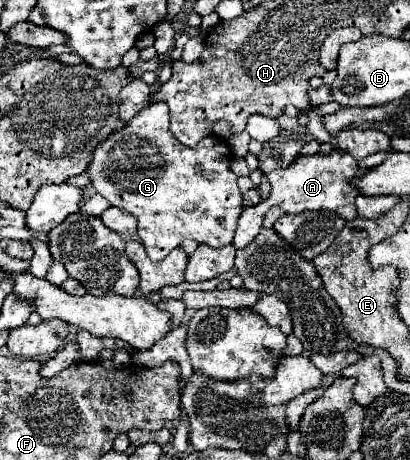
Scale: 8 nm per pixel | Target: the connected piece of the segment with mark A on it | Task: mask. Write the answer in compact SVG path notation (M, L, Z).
M332 149L328 155L324 155L324 153L300 155L290 167L286 167L282 171L272 171L268 175L268 181L272 185L268 199L260 201L254 207L246 207L242 211L242 215L238 217L238 229L236 229L232 245L236 249L244 249L246 245L250 245L262 229L262 221L264 221L266 211L272 207L280 207L286 215L296 215L296 213L302 213L308 209L324 209L324 211L336 213L344 221L354 219L356 217L354 201L356 201L360 191L350 181L354 177L362 177L368 171L370 171L368 167L360 167L358 161L354 161L350 157L350 153L346 153L344 149Z

